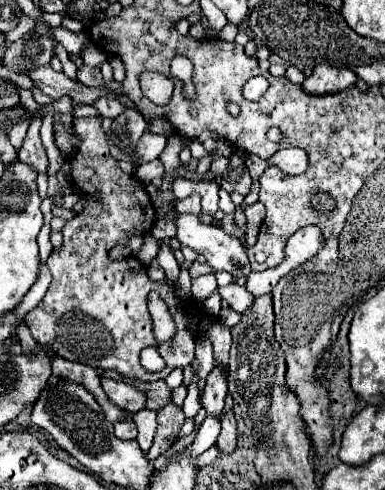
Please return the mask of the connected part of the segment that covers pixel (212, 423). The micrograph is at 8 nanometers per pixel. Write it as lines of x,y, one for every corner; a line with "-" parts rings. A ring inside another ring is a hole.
208,415
208,417
204,419
200,431
196,433
194,443
188,447
188,451
194,453
194,455
204,453
206,449
210,449
210,447
216,443
218,433
220,433
220,417
218,417
218,415

